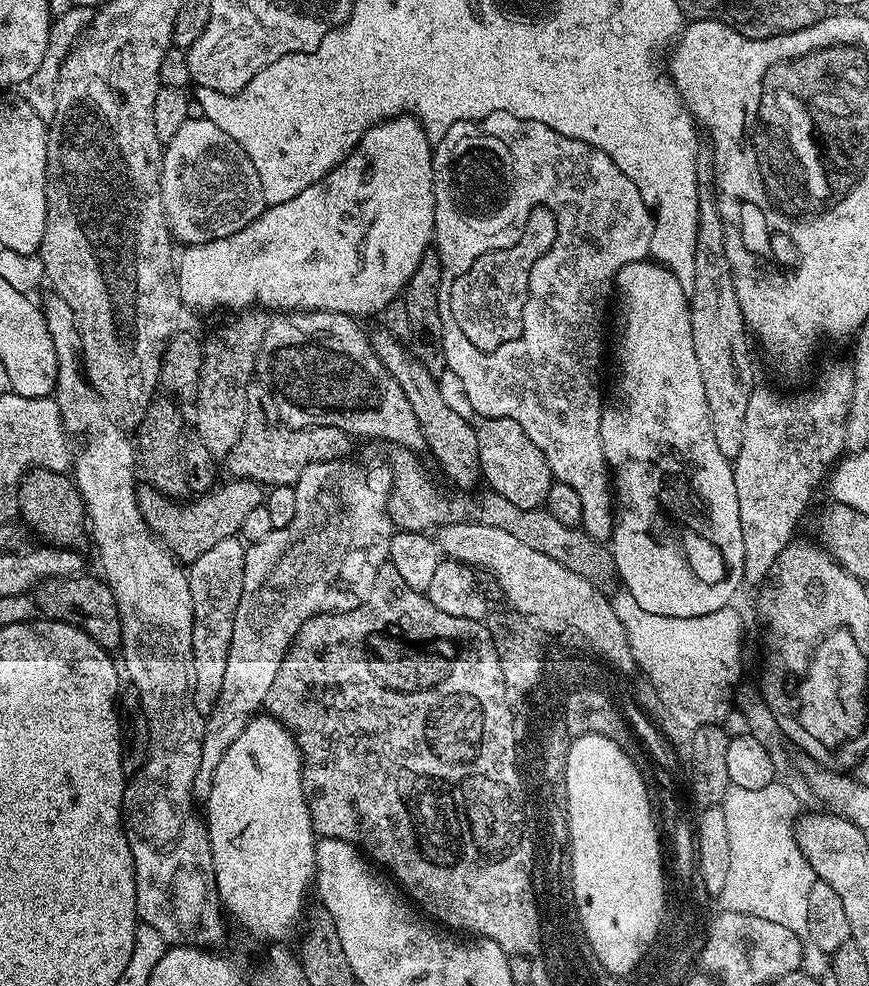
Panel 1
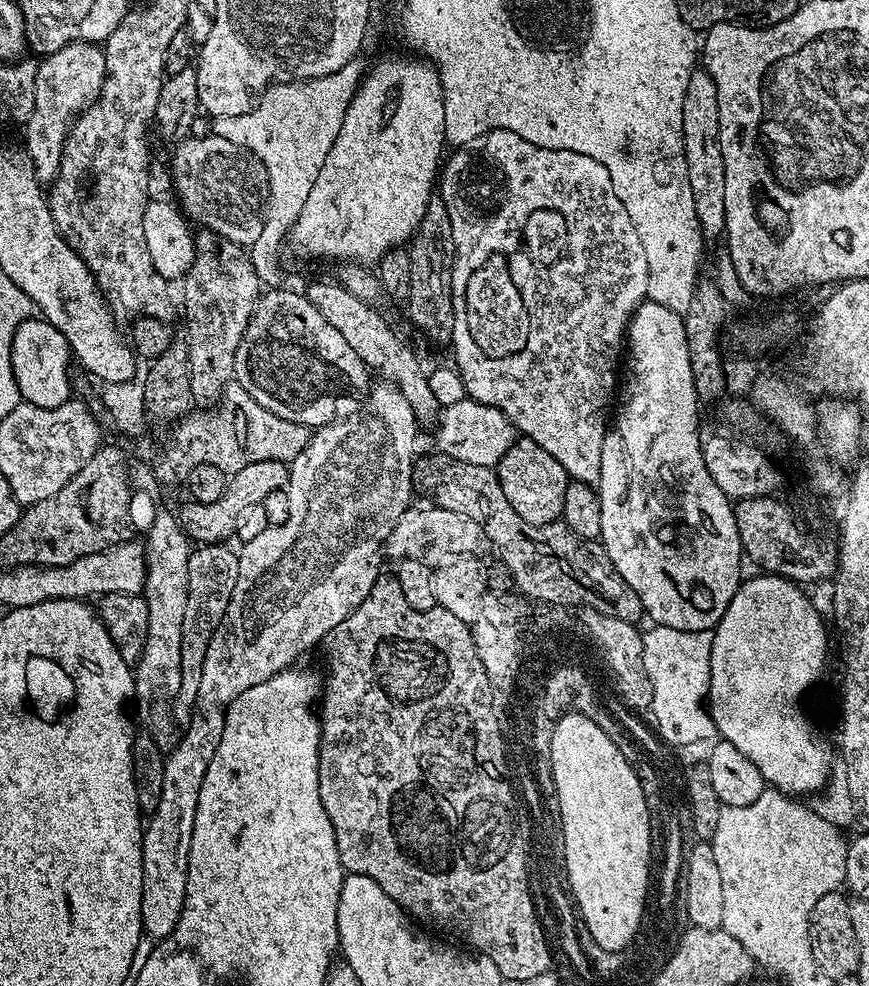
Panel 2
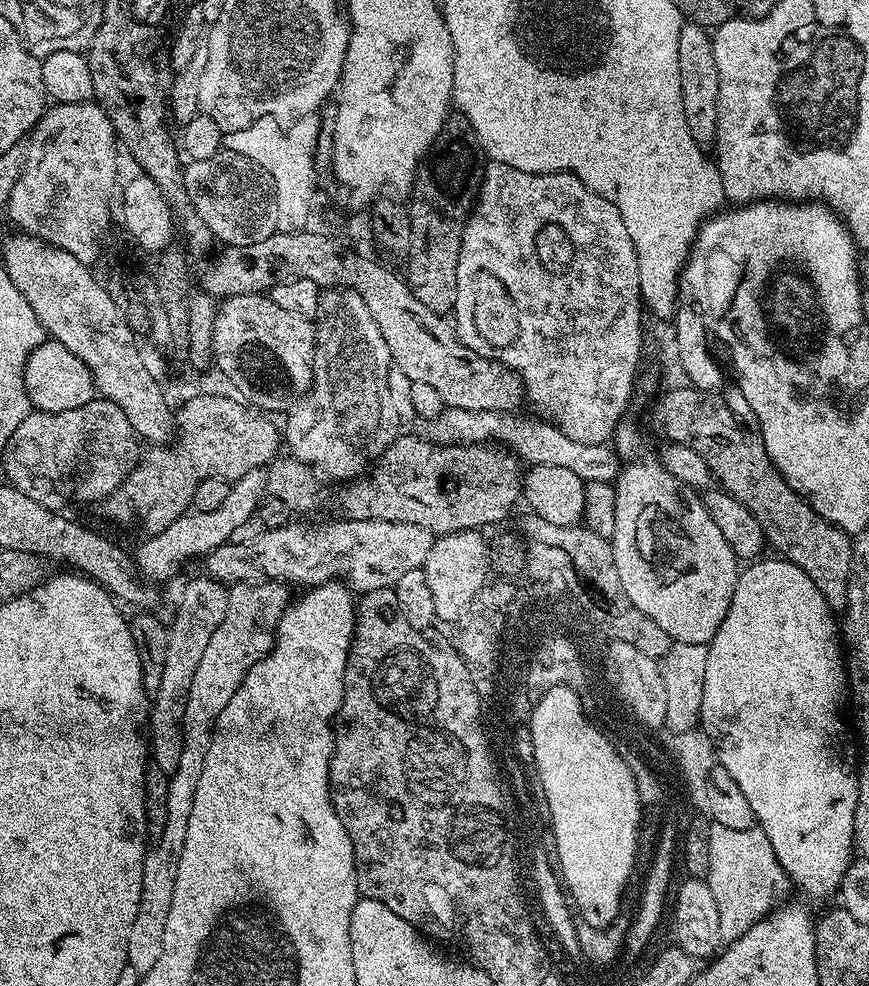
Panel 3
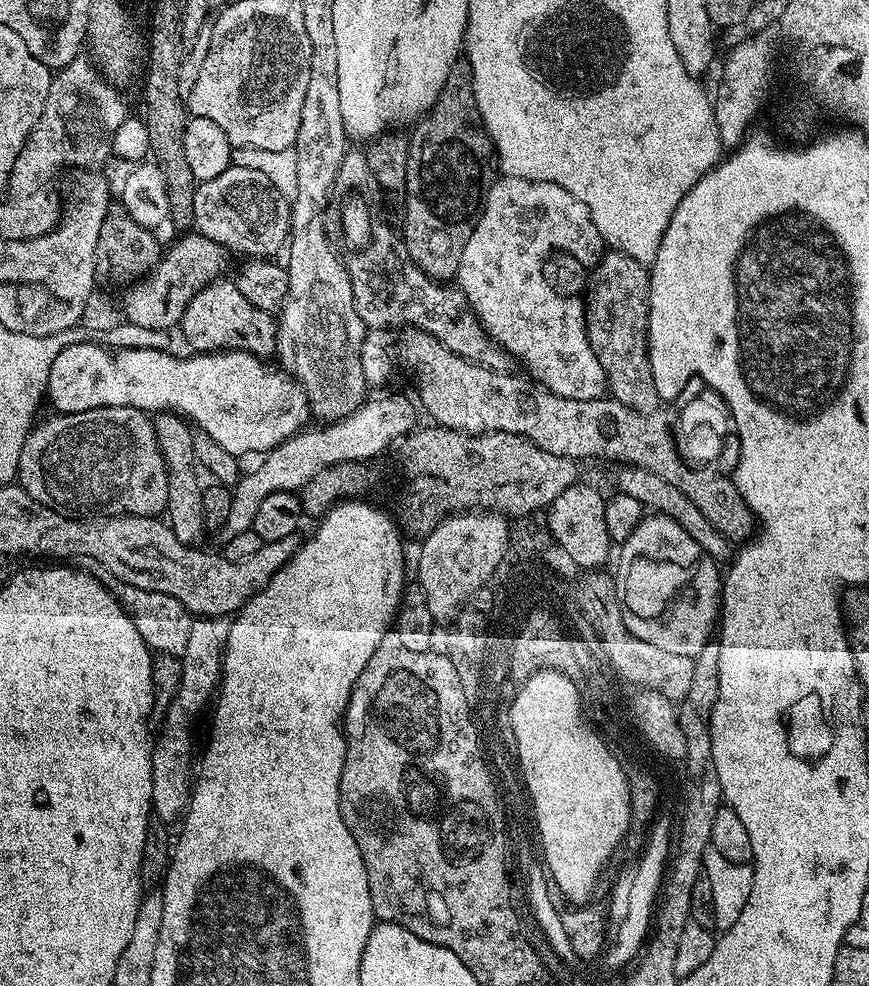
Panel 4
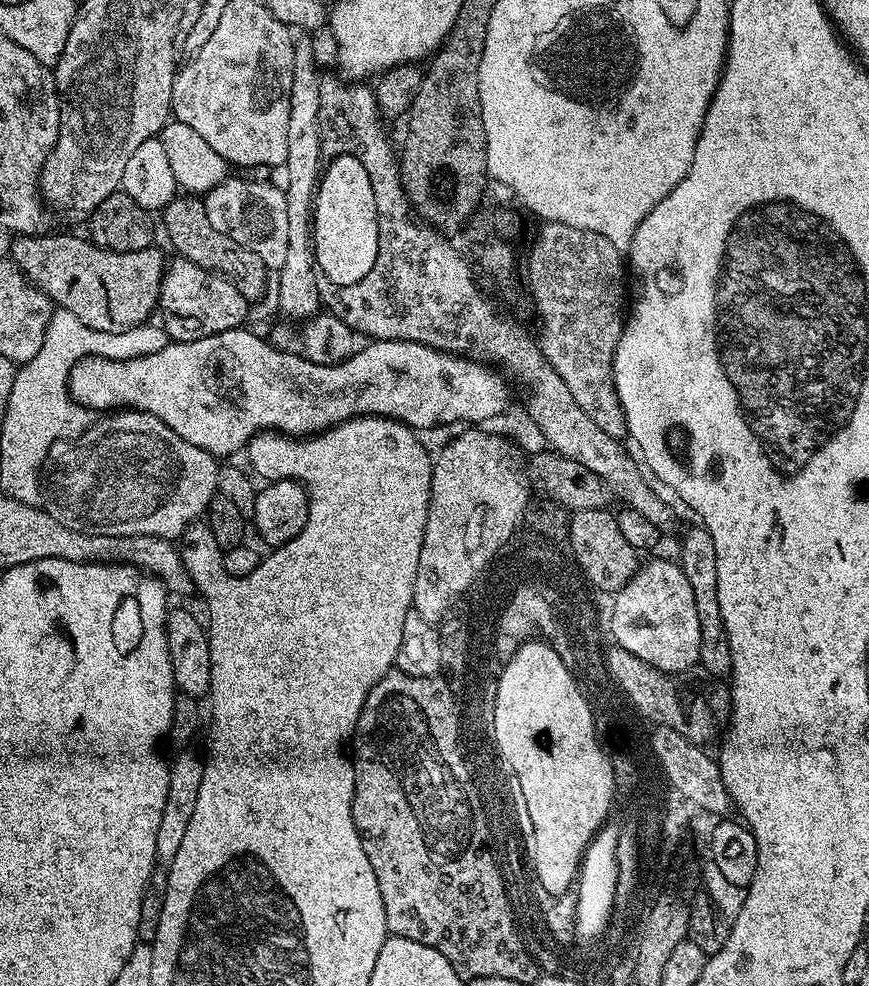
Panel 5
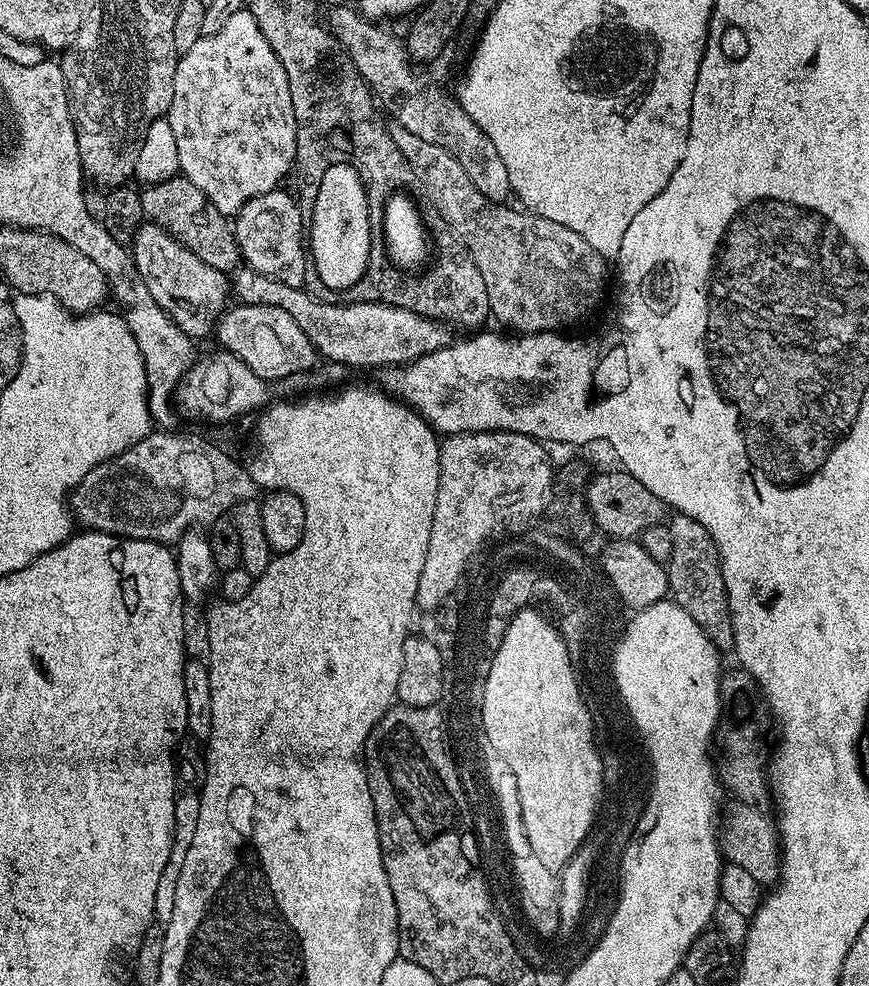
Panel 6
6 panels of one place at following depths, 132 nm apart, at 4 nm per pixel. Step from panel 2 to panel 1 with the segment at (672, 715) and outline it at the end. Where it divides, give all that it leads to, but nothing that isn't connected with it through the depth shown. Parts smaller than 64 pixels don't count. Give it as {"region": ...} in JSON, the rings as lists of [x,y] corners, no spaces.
{"region":[[[617,592],[617,596],[611,597],[614,614],[618,614],[618,622],[622,622],[626,630],[626,638],[637,666],[654,688],[661,689],[665,704],[672,709],[677,720],[684,724],[700,724],[704,720],[716,720],[716,717],[724,716],[729,689],[737,689],[742,680],[740,646],[744,642],[744,620],[735,612],[735,607],[714,610],[714,614],[702,614],[702,618],[666,618],[662,614],[650,614],[650,610],[642,610],[642,606],[638,606],[638,602],[634,602],[628,592]]]}

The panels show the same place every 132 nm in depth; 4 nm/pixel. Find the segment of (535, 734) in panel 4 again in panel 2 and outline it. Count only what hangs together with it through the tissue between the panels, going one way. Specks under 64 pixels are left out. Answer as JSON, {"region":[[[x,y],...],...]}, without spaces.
{"region":[[[569,710],[558,722],[556,732],[556,744],[552,744],[550,750],[557,767],[560,805],[564,808],[566,850],[563,862],[568,872],[568,886],[572,889],[579,918],[588,920],[588,928],[597,935],[597,942],[622,948],[627,946],[628,936],[636,928],[644,894],[644,800],[636,800],[636,784],[628,784],[628,772],[620,768],[619,758],[614,758],[612,744],[604,741],[604,733],[589,718]]]}

